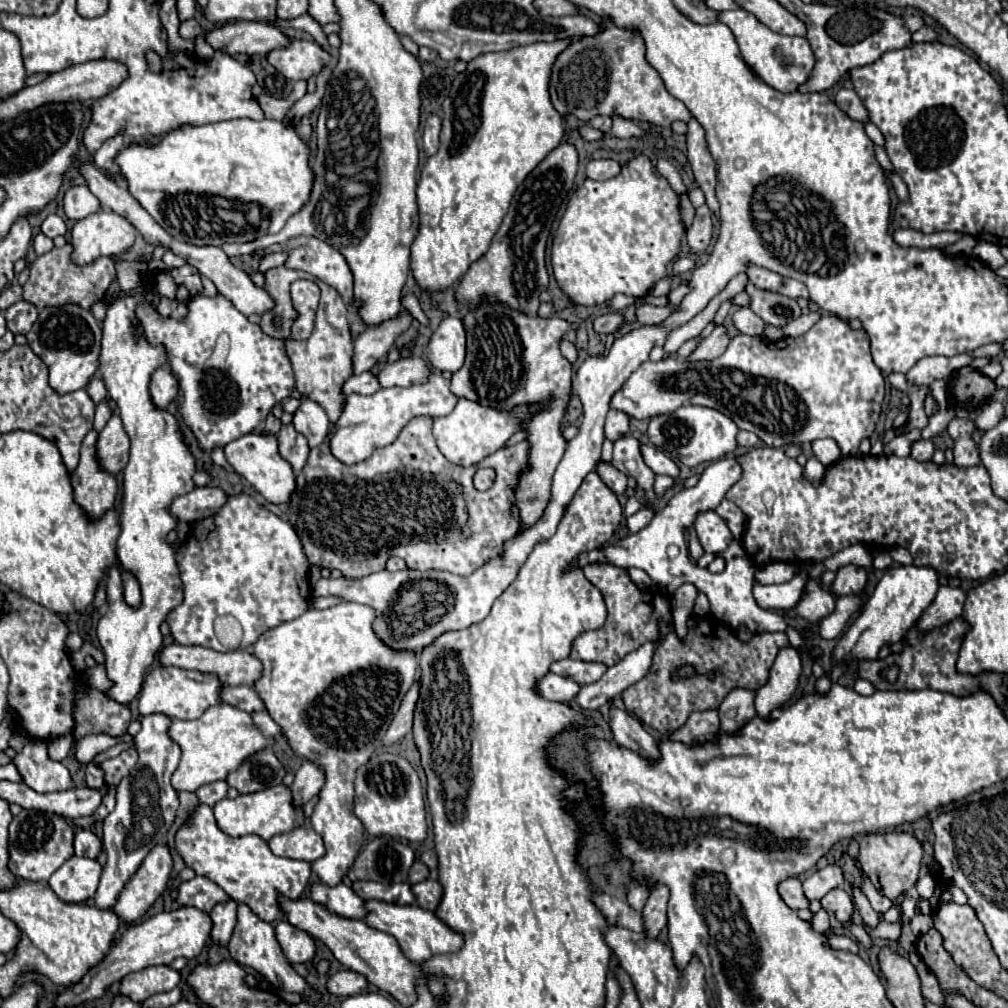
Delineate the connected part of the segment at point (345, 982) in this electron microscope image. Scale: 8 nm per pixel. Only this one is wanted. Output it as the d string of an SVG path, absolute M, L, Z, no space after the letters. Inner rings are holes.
M352 970L336 972L336 974L330 976L328 982L326 982L328 992L330 992L330 994L336 994L336 996L352 996L352 994L360 994L366 986L368 986L366 978L360 976L358 972L352 972Z

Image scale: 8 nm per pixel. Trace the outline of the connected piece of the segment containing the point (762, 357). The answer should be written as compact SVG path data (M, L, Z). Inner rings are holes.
M822 316L804 336L784 338L778 342L764 340L762 336L738 334L730 340L728 350L712 362L680 362L678 358L666 356L660 362L644 362L622 388L612 396L610 408L620 410L636 420L654 418L674 408L698 404L714 408L730 416L740 430L754 432L760 440L774 448L786 448L790 444L804 444L816 438L832 438L838 442L842 456L856 456L862 438L872 436L874 426L880 418L884 400L884 378L870 356L868 336L864 330L852 330L848 322L838 316Z

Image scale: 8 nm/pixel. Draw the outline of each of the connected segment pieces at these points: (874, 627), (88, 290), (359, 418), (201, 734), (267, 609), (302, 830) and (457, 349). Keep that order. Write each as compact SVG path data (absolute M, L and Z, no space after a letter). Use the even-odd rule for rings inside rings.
M896 566L896 568L888 568L886 574L882 576L882 580L876 584L868 604L864 606L864 610L858 614L858 618L846 628L844 636L838 640L838 646L834 648L834 660L840 662L840 660L852 660L854 656L856 658L862 658L862 660L874 660L878 658L878 652L884 644L896 644L902 640L902 636L906 634L906 630L922 616L922 612L932 604L936 592L938 592L938 572L930 566Z
M70 244L64 248L54 248L48 254L42 254L36 258L36 262L30 268L30 278L24 284L24 300L34 304L38 310L46 306L66 306L66 304L78 304L84 310L90 310L94 302L102 300L106 296L108 286L116 278L116 266L112 258L98 258L90 266L74 266L70 262Z
M434 372L426 384L418 384L418 386L410 386L410 388L400 388L400 386L380 388L378 392L374 392L370 396L360 396L360 394L346 396L342 414L336 420L334 434L330 436L330 442L328 442L330 452L334 454L336 460L340 460L346 466L358 464L358 462L370 458L376 448L384 448L384 446L392 444L398 438L400 430L412 418L446 416L454 410L456 402L458 402L458 398L450 392L450 380L446 380L440 372Z
M216 704L196 720L172 720L168 734L182 750L180 764L172 774L172 786L174 790L188 792L196 792L214 780L226 780L226 774L236 770L244 758L270 746L270 740L252 724L250 714L228 704Z
M240 492L240 494L228 494L226 504L200 520L192 522L192 538L188 536L184 542L174 544L174 556L180 570L180 578L184 584L184 602L174 608L166 616L166 622L170 626L172 638L178 644L198 644L206 646L218 652L224 652L224 646L218 642L212 630L212 622L220 614L232 614L244 630L244 638L240 648L248 648L256 642L256 638L286 622L302 616L310 608L310 582L308 582L308 558L302 552L302 542L298 540L298 534L290 524L276 514L272 514L264 504L260 504L256 498Z
M300 824L294 830L286 834L278 834L268 842L270 850L276 856L292 858L292 860L304 860L304 862L314 862L326 854L322 836L314 832L312 826Z
M444 318L428 344L428 362L436 370L456 372L466 356L466 330L460 318Z

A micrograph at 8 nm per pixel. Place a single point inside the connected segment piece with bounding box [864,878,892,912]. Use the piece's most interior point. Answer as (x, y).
(880, 903)

